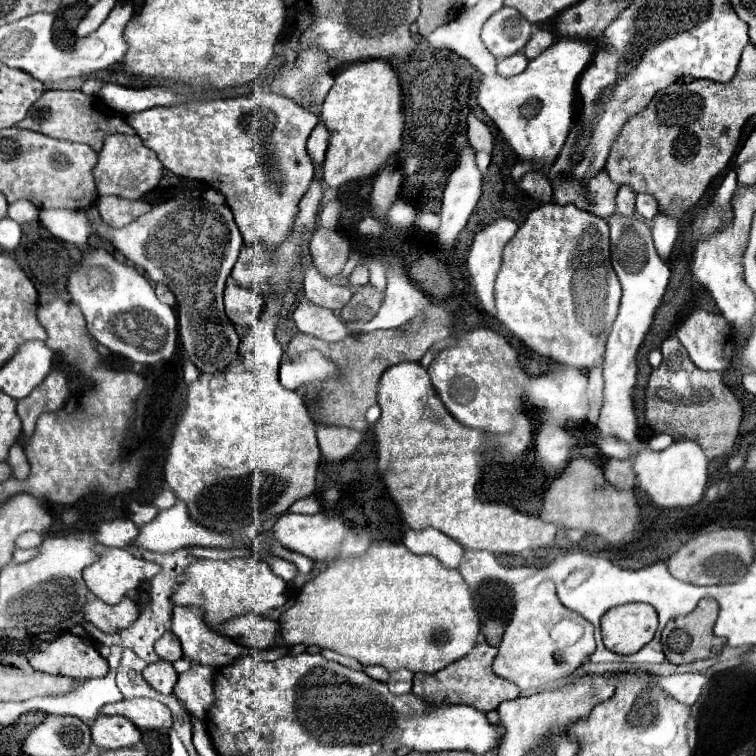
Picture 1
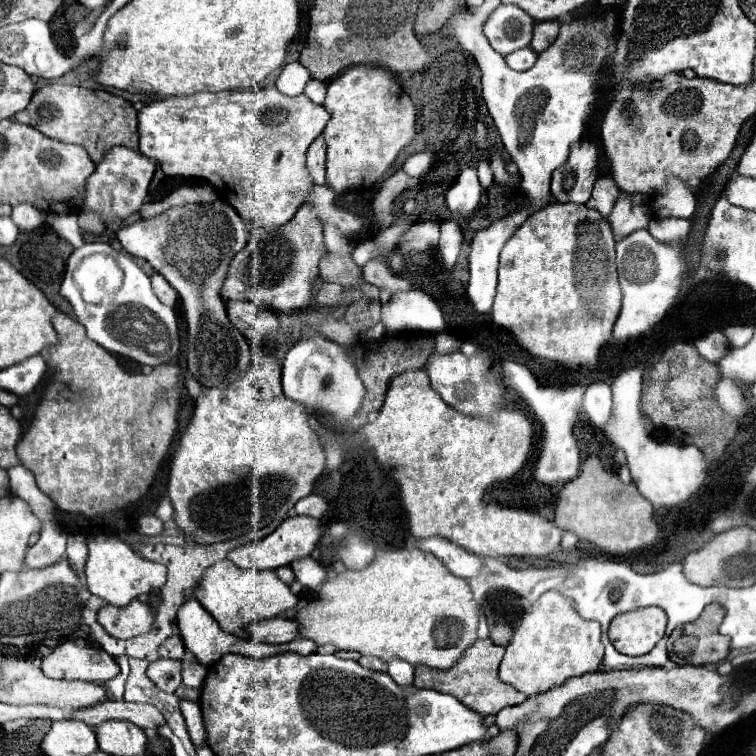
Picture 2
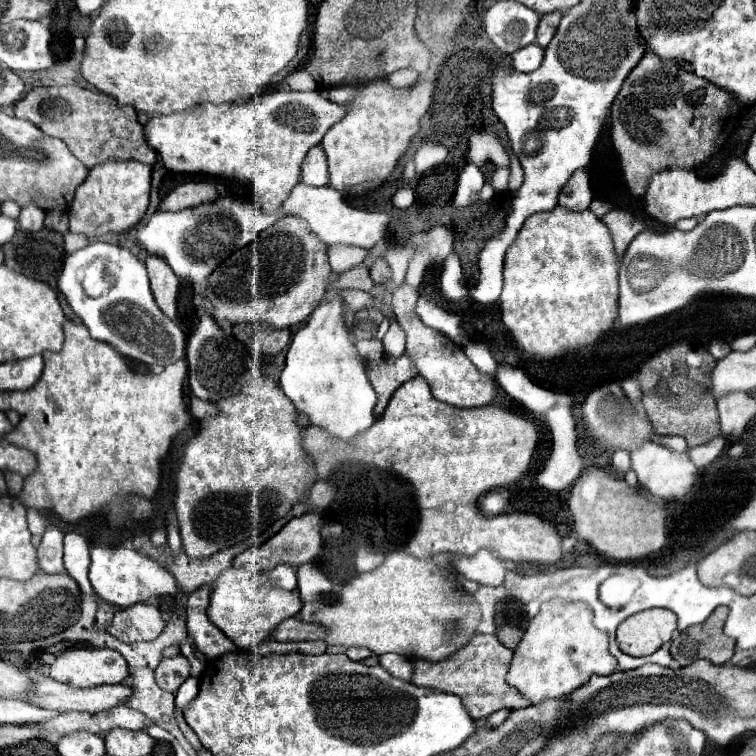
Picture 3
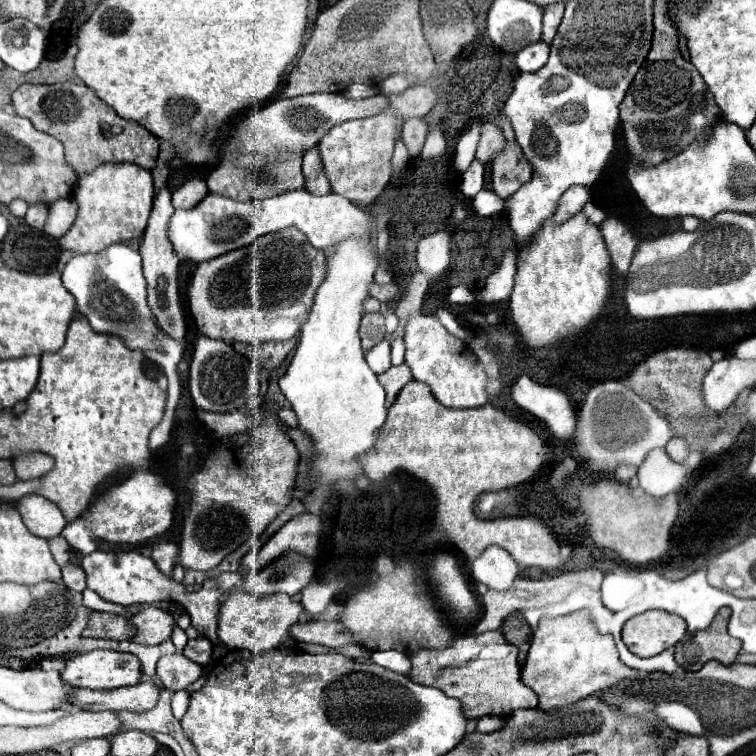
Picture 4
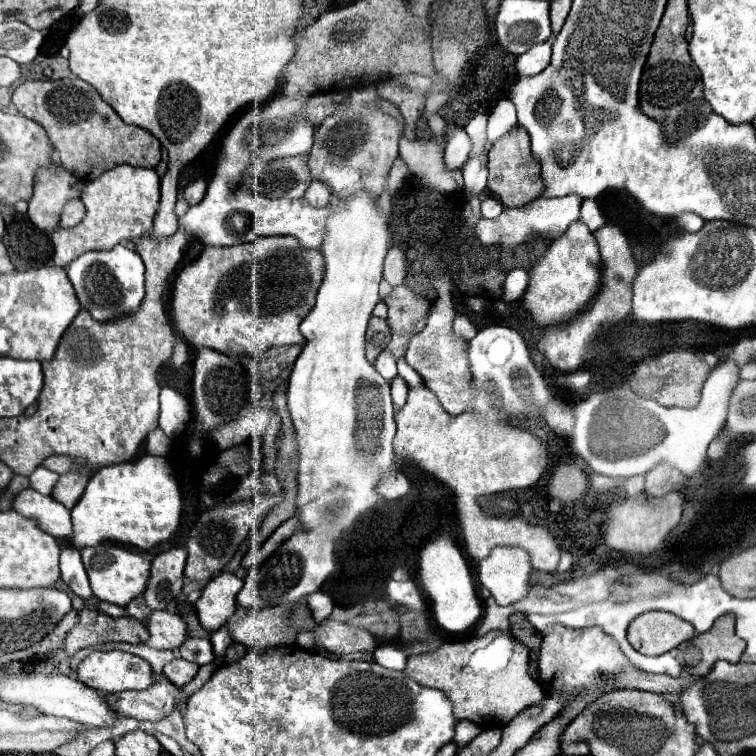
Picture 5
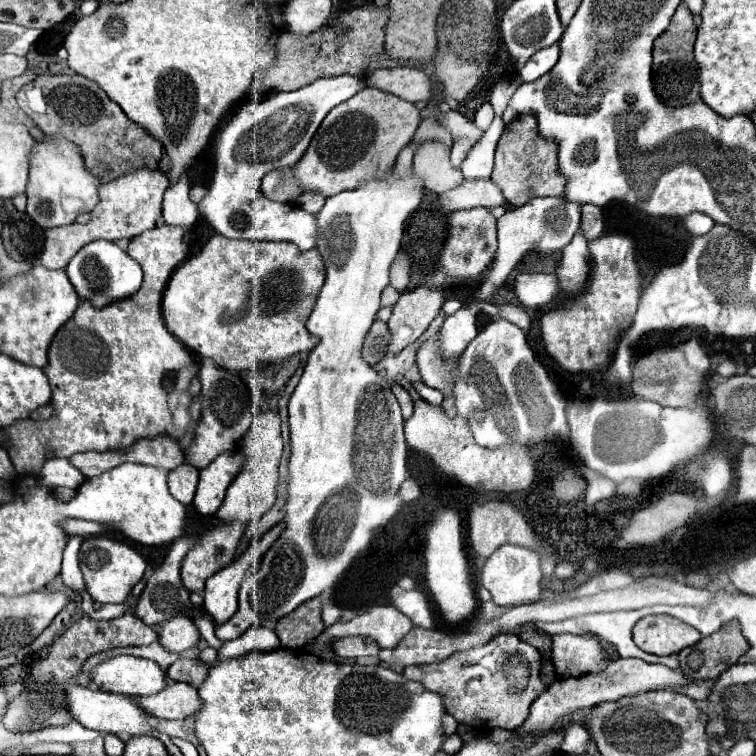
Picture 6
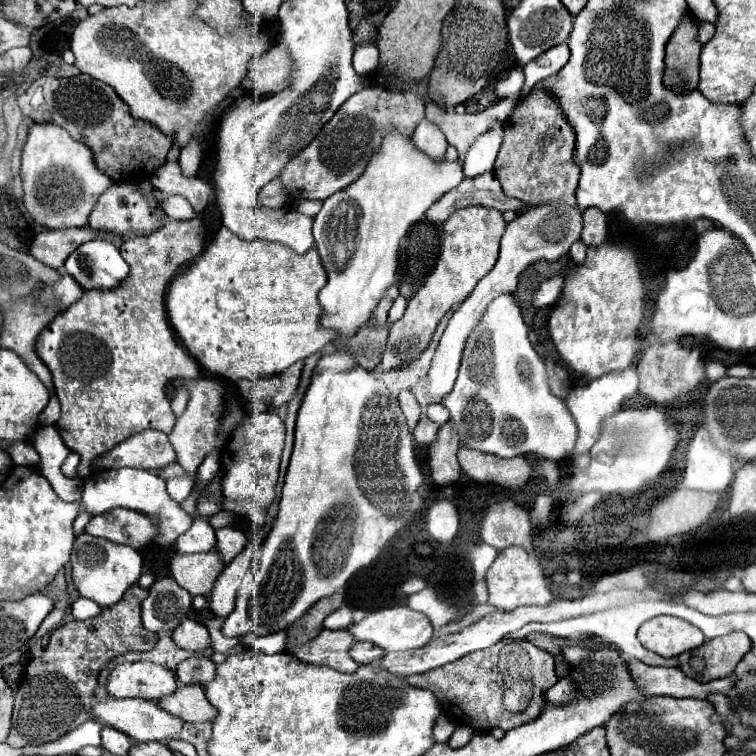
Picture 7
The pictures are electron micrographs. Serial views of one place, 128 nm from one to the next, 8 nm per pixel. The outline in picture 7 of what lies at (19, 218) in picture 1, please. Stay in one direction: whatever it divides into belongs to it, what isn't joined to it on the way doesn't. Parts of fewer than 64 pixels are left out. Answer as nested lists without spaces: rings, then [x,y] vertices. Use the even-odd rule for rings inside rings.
[[[34,124],[22,148],[20,166],[24,186],[24,206],[30,216],[46,228],[86,226],[100,194],[112,184],[92,160],[86,144],[76,142],[64,128],[56,124]]]

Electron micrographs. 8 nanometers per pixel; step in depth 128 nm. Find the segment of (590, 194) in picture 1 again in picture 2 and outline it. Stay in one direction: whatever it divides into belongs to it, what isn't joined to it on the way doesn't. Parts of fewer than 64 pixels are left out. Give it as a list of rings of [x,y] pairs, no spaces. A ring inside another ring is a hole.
[[[602,176],[602,178],[596,180],[594,190],[592,190],[592,196],[586,202],[586,206],[598,210],[606,218],[612,212],[612,206],[616,202],[618,194],[620,194],[620,190],[618,190],[616,182],[610,176]]]

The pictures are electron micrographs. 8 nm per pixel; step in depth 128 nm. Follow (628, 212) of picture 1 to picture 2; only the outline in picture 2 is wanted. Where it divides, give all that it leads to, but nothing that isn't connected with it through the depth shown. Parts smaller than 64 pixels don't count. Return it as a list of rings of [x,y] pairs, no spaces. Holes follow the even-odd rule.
[[[620,194],[616,200],[608,222],[614,230],[614,238],[620,240],[628,234],[632,234],[638,228],[646,228],[650,222],[650,208],[646,204],[634,204],[628,194]]]

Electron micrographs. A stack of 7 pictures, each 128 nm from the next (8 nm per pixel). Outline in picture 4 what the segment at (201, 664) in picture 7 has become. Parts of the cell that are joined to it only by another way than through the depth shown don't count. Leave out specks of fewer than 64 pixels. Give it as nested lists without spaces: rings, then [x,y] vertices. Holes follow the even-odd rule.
[[[180,652],[158,660],[156,676],[162,680],[164,688],[168,688],[172,692],[184,690],[188,684],[198,680],[202,674],[204,674],[204,668]]]

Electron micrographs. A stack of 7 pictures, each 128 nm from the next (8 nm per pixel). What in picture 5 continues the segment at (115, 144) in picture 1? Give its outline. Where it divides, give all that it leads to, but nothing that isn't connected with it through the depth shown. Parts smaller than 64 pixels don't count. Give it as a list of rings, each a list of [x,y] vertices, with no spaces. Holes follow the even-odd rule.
[[[130,164],[114,166],[102,172],[96,180],[82,184],[82,202],[86,216],[74,228],[56,228],[52,234],[56,266],[68,266],[72,260],[92,250],[112,250],[116,244],[138,240],[148,234],[156,216],[156,204],[160,200],[160,180],[152,168],[134,168]]]

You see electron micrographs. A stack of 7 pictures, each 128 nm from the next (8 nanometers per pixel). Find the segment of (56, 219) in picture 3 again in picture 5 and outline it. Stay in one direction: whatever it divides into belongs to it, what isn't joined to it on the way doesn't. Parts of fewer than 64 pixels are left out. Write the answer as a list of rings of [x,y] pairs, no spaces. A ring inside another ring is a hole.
[[[70,200],[66,202],[66,206],[62,208],[60,214],[60,228],[72,228],[76,226],[80,220],[84,218],[84,204],[80,200]]]

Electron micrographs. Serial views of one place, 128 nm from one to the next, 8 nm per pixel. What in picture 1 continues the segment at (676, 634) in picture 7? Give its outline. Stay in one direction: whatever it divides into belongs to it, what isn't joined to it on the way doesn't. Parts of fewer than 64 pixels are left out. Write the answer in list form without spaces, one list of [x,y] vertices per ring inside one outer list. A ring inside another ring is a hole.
[[[622,604],[610,608],[602,620],[604,646],[616,654],[634,654],[648,644],[656,632],[658,616],[650,604]]]

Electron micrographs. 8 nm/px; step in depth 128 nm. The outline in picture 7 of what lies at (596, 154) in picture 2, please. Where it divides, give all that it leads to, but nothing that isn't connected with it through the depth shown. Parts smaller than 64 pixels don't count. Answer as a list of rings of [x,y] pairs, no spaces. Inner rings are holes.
[[[544,202],[544,204],[536,204],[530,206],[526,212],[520,212],[512,222],[506,224],[502,242],[500,242],[500,256],[496,266],[476,284],[474,292],[460,304],[460,308],[452,314],[440,344],[434,352],[432,364],[430,364],[430,372],[428,372],[428,380],[430,380],[430,400],[432,402],[440,402],[454,386],[454,380],[458,376],[458,366],[462,360],[462,350],[464,344],[470,336],[470,332],[476,328],[480,316],[484,314],[484,310],[488,308],[488,304],[504,292],[514,292],[516,284],[518,284],[518,276],[520,272],[534,264],[536,260],[548,260],[554,262],[560,256],[564,256],[570,246],[580,238],[580,230],[582,230],[582,212],[578,208],[572,208],[568,204],[560,204],[560,202]]]

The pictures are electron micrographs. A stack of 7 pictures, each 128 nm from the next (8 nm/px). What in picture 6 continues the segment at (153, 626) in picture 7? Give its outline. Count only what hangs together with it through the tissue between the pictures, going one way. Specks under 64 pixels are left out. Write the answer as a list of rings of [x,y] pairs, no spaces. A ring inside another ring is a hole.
[[[178,538],[178,540],[172,544],[172,548],[168,550],[168,556],[164,558],[164,562],[162,562],[158,568],[154,568],[154,572],[152,572],[152,576],[148,578],[146,588],[144,588],[138,604],[132,608],[134,614],[136,614],[140,620],[144,620],[148,626],[160,624],[160,622],[164,622],[164,620],[168,620],[168,618],[172,618],[172,616],[178,616],[178,614],[182,612],[184,604],[188,602],[190,592],[184,588],[184,584],[182,584],[182,580],[180,580],[180,564],[182,564],[186,552],[190,550],[192,542],[194,542],[194,538],[190,538],[190,540],[188,540],[188,538]]]

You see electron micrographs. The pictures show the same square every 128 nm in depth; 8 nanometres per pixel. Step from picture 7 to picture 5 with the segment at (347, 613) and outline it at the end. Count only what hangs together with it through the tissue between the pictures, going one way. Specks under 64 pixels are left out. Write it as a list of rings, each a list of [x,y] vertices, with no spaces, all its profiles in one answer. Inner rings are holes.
[[[322,590],[314,592],[312,596],[308,596],[308,598],[306,598],[306,604],[308,604],[310,612],[312,612],[314,622],[322,622],[322,620],[326,620],[326,618],[330,616],[332,608],[334,608],[332,598],[330,598],[328,594],[324,594]]]

